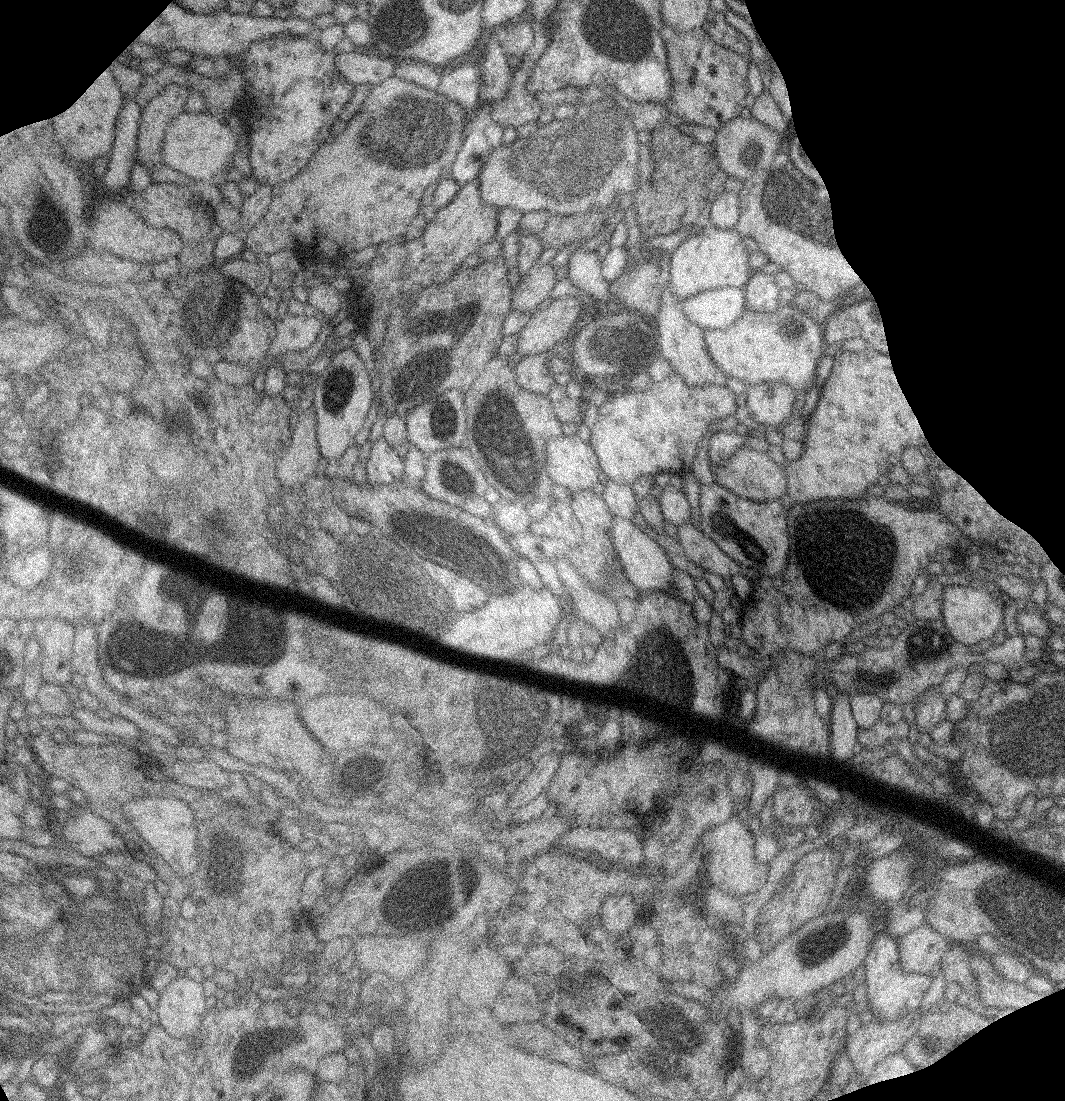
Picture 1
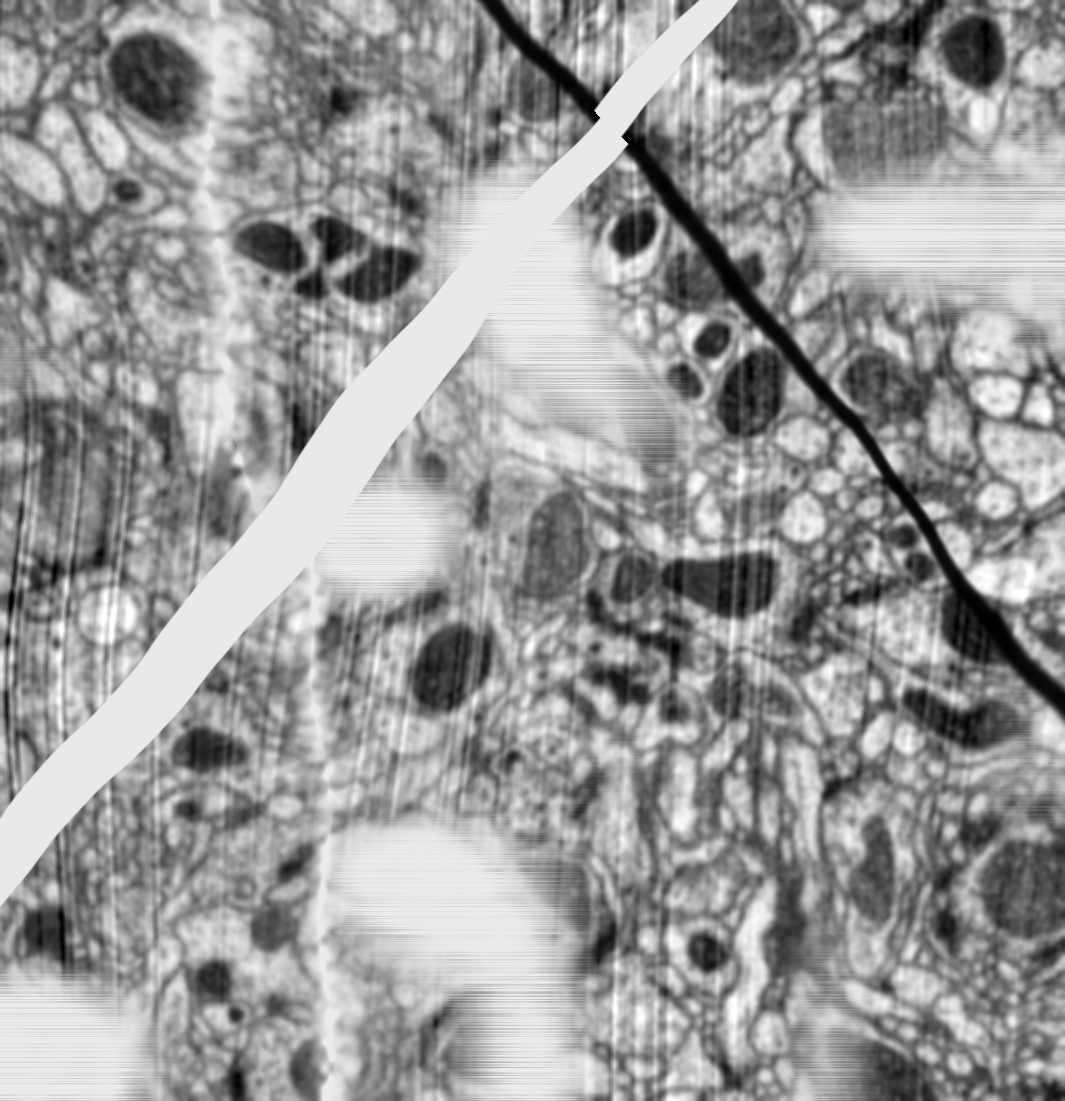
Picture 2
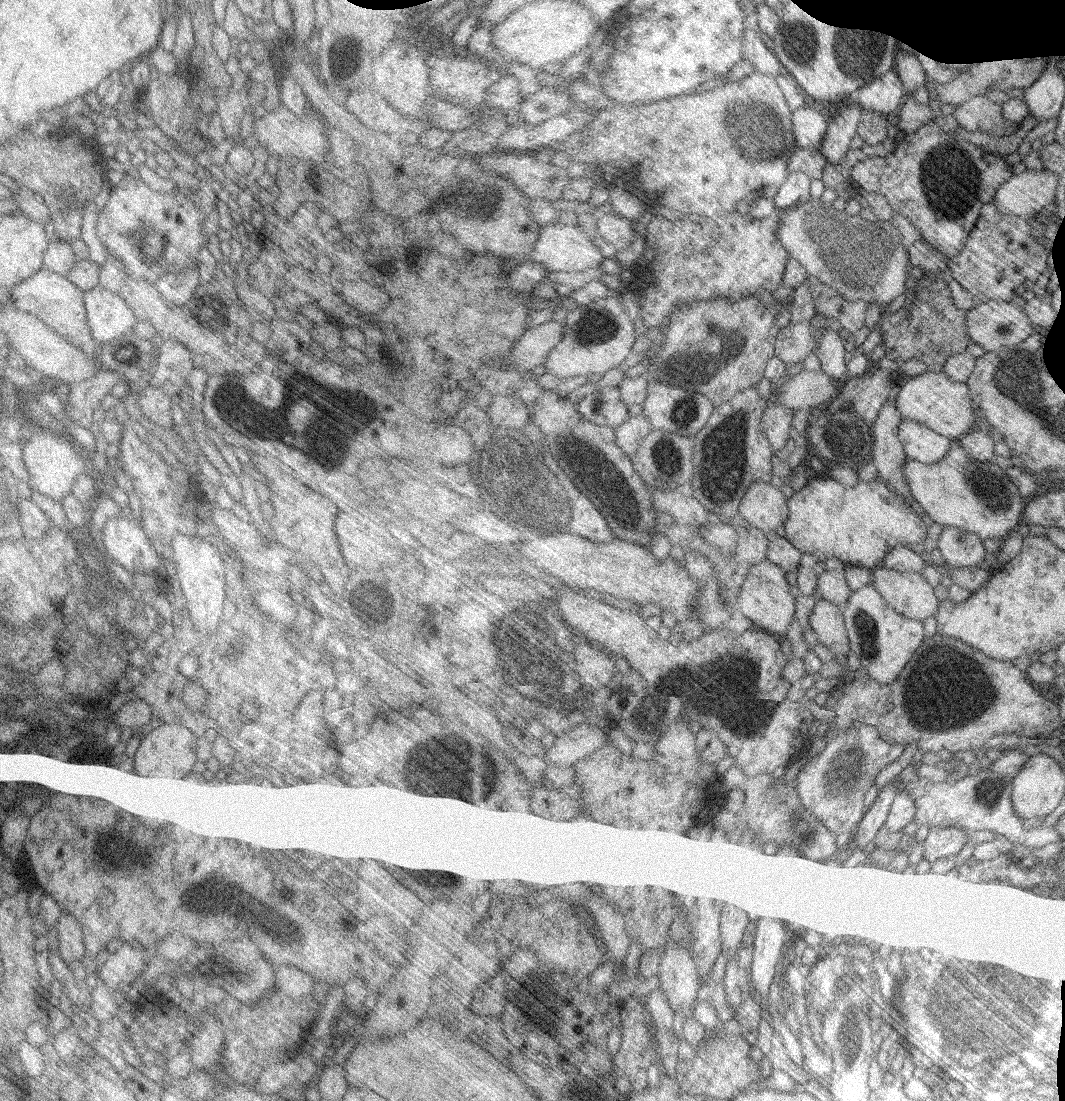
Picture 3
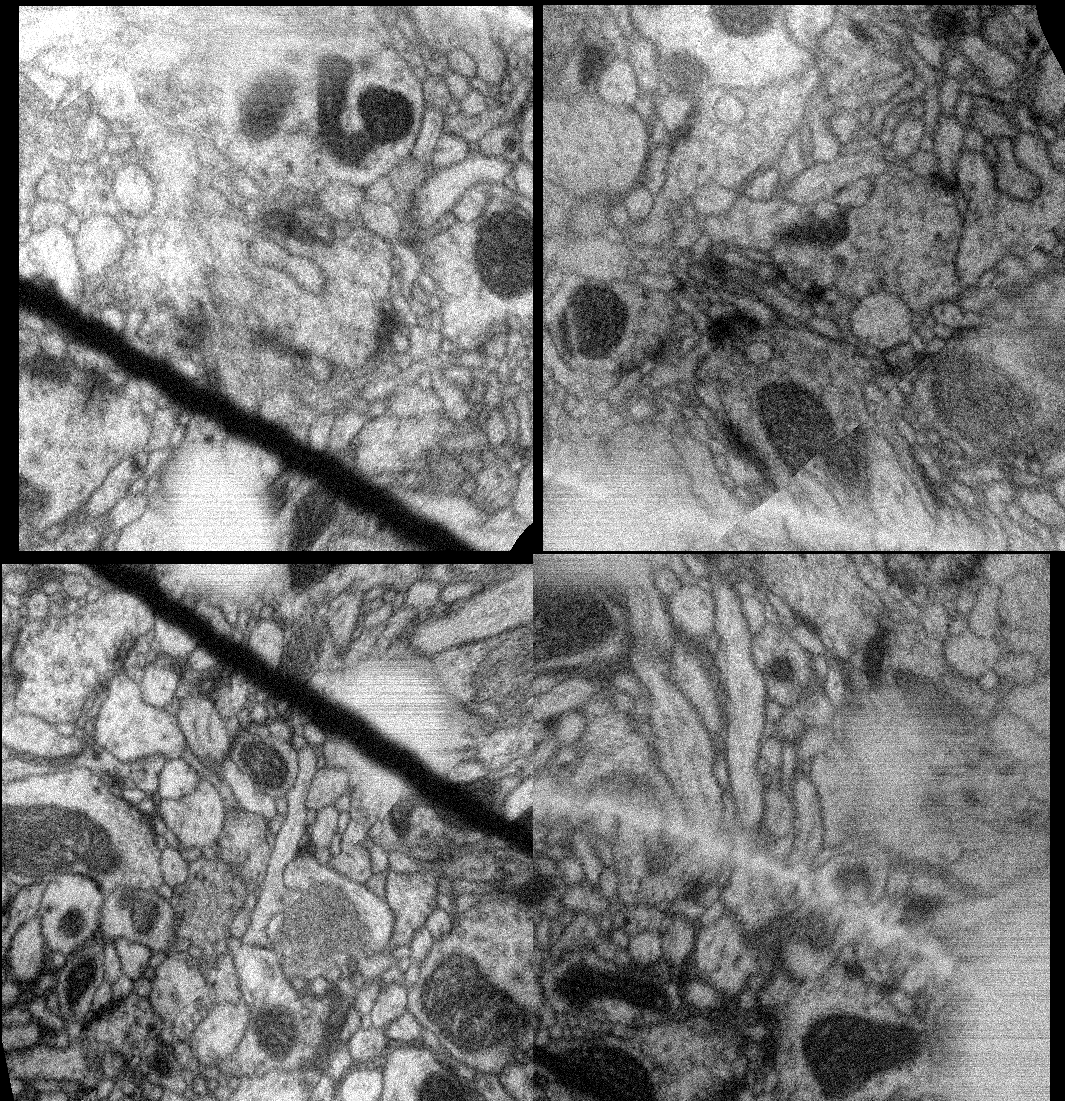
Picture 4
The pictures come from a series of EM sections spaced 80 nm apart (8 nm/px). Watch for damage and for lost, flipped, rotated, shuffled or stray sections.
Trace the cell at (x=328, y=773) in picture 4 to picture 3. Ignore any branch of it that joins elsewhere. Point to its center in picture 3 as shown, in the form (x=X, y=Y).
(x=810, y=389)

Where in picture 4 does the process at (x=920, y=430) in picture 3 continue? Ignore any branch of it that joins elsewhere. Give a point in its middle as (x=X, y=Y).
(x=174, y=778)

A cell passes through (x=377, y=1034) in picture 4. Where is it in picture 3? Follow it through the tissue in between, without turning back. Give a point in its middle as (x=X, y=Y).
(x=874, y=126)

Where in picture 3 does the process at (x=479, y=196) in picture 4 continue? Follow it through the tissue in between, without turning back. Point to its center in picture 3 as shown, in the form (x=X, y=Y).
(x=175, y=289)

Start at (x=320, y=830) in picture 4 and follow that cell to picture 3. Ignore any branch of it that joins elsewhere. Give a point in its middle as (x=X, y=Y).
(x=795, y=344)

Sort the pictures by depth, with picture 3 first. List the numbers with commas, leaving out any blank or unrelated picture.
3, 1, 2, 4

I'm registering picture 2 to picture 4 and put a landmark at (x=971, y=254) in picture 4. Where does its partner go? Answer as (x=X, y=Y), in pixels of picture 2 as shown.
(x=9, y=664)

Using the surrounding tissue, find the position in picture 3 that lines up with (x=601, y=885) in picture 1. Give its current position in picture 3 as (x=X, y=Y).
(x=594, y=952)

